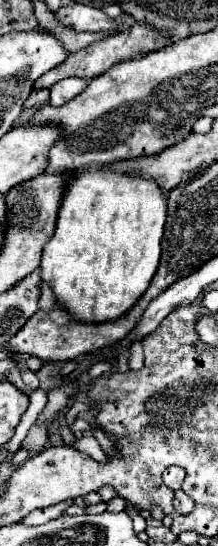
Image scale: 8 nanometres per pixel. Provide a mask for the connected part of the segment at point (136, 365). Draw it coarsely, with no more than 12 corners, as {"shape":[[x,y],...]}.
{"shape":[[143,339],[130,347],[129,369],[144,366]]}

